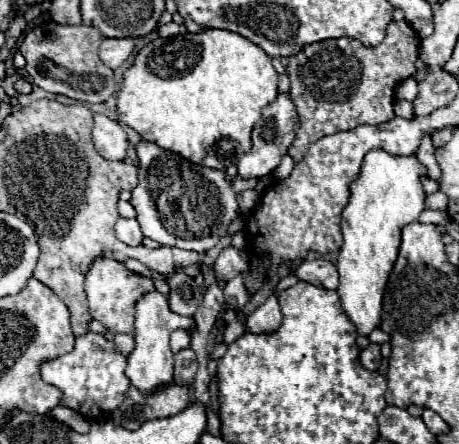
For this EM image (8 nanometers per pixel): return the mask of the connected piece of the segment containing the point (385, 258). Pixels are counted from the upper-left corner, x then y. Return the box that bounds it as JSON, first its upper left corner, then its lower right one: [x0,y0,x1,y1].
[336,150,426,336]

